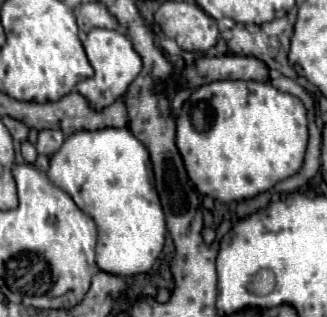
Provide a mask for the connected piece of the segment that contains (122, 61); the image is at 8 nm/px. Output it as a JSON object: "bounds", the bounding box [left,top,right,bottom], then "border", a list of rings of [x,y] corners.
{"bounds":[76,28,142,108],"border":[[[92,28],[84,42],[84,50],[94,68],[94,76],[88,80],[82,80],[76,88],[82,96],[86,96],[90,100],[92,106],[104,108],[128,90],[128,86],[132,84],[132,80],[138,76],[138,72],[142,68],[142,60],[134,52],[128,36],[124,36],[122,32],[116,32],[116,30],[106,30],[106,28]]]}

